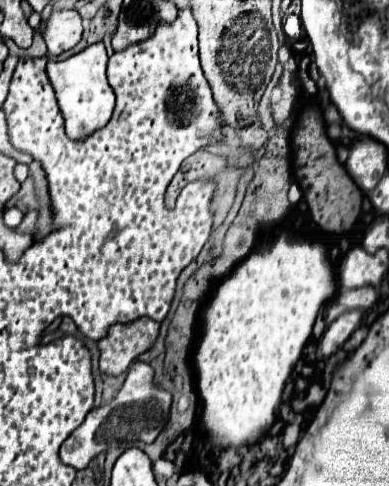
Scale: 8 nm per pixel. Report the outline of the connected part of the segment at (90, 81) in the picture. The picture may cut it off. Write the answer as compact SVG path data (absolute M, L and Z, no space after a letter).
M103 42L91 44L67 60L47 62L47 76L55 88L59 108L65 118L65 130L67 136L73 140L81 140L83 136L95 132L97 128L103 128L109 122L115 96L113 90L109 88L105 68L107 68L107 52Z

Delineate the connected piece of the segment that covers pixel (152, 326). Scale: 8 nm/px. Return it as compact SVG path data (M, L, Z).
M139 318L131 324L115 324L109 330L109 336L99 340L101 372L111 376L125 372L135 358L139 358L155 344L159 326L161 322L151 318Z

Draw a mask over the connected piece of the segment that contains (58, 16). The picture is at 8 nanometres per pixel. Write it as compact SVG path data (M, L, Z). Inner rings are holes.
M77 10L51 12L43 28L43 40L51 56L59 56L71 50L81 40L81 16Z

